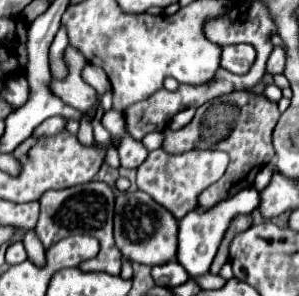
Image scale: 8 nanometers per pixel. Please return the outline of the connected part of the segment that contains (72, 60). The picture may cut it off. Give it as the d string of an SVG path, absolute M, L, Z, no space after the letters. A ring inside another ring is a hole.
M71 47L65 51L65 61L69 65L69 75L63 81L53 79L51 89L57 97L63 99L63 103L85 113L97 103L97 91L81 79L81 69L87 65L87 61Z

